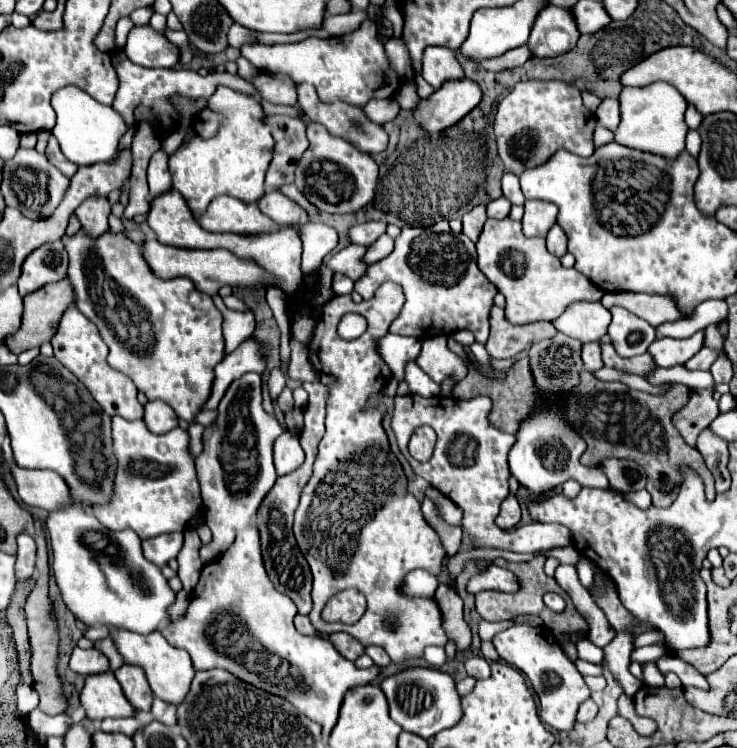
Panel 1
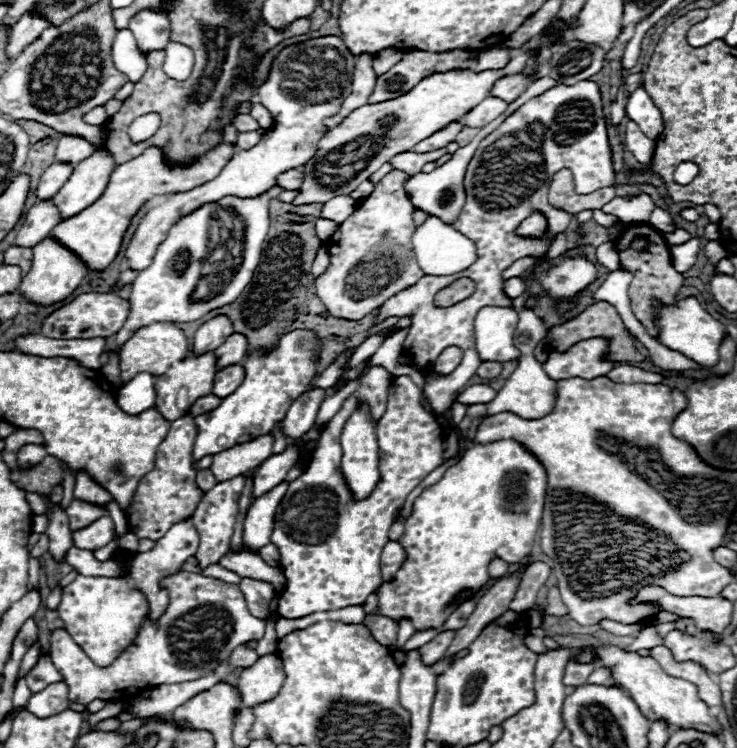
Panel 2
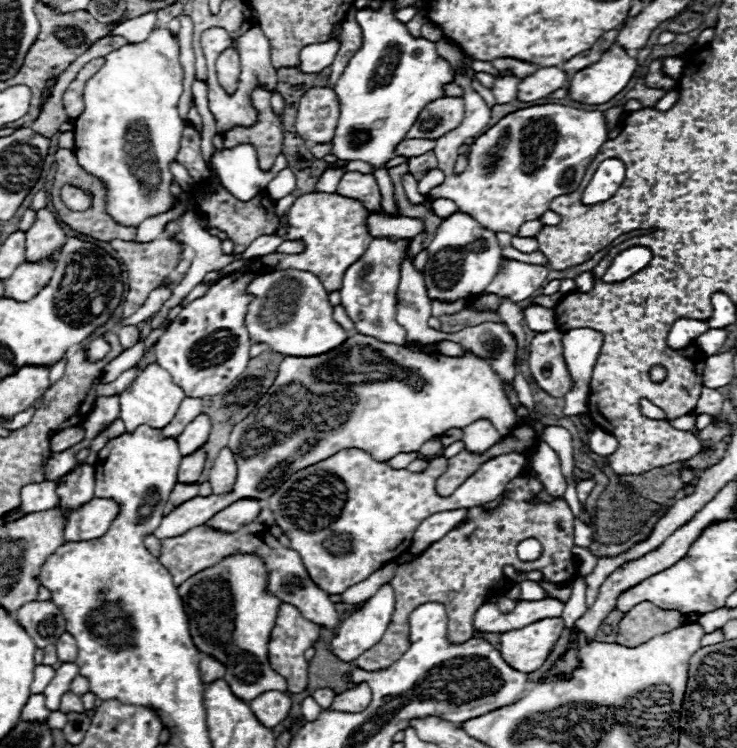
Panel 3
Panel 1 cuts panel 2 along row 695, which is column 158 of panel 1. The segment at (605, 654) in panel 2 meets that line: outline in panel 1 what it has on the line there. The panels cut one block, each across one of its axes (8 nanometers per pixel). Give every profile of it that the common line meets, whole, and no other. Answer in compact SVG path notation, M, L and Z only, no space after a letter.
M120 628L120 630L112 630L110 636L112 636L120 656L124 658L124 664L140 666L144 670L146 680L156 698L160 698L164 702L172 702L172 704L178 704L184 700L184 694L188 692L188 686L194 678L194 666L192 666L190 654L186 650L178 650L178 648L170 646L166 642L166 638L162 636L162 632L158 632L158 630L154 630L148 636L142 636L142 634L134 634L130 630Z

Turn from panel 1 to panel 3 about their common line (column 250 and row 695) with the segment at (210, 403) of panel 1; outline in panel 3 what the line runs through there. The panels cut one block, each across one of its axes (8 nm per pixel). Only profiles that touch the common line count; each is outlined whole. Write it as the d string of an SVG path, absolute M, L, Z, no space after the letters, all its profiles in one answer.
M366 682L358 684L354 690L348 690L348 692L342 692L338 694L330 708L328 710L340 710L340 712L362 712L370 706L370 700L372 700L372 692L368 688Z

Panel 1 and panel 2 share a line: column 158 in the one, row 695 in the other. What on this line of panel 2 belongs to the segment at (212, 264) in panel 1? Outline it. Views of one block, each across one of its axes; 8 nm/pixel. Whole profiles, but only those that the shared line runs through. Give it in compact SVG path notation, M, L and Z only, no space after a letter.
M270 654L258 658L256 664L242 670L238 690L242 694L244 706L252 708L260 702L272 700L282 684L284 684L282 660L276 654Z

